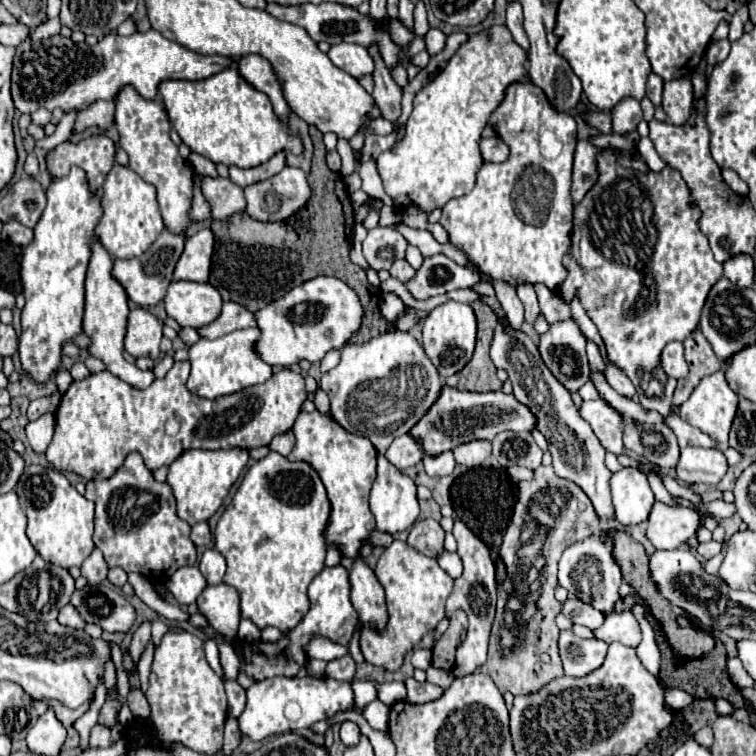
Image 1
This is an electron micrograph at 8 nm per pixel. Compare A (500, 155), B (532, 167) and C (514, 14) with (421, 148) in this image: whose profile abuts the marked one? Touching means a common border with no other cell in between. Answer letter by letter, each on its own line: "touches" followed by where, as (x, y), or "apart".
A: touches (480, 151)
B: touches (465, 193)
C: touches (514, 40)

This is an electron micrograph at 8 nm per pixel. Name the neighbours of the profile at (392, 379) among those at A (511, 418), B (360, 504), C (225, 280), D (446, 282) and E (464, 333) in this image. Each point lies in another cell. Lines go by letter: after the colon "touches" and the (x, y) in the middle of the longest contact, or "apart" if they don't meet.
A: touches (427, 410)
B: touches (354, 433)
C: touches (370, 338)
D: apart
E: touches (430, 359)

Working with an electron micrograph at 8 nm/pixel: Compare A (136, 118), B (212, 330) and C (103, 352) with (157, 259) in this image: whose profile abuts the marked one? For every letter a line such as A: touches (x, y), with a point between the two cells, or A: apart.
A: touches (175, 233)
B: apart
C: touches (118, 281)

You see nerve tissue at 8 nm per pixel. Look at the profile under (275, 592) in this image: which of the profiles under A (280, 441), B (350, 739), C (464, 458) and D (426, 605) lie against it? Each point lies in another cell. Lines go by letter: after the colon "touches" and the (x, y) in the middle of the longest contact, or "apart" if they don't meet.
A: touches (278, 453)
B: apart
C: apart
D: apart

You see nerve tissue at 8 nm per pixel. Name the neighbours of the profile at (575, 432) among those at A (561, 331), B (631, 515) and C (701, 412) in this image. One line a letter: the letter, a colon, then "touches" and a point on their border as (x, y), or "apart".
A: touches (550, 371)
B: touches (611, 495)
C: apart

